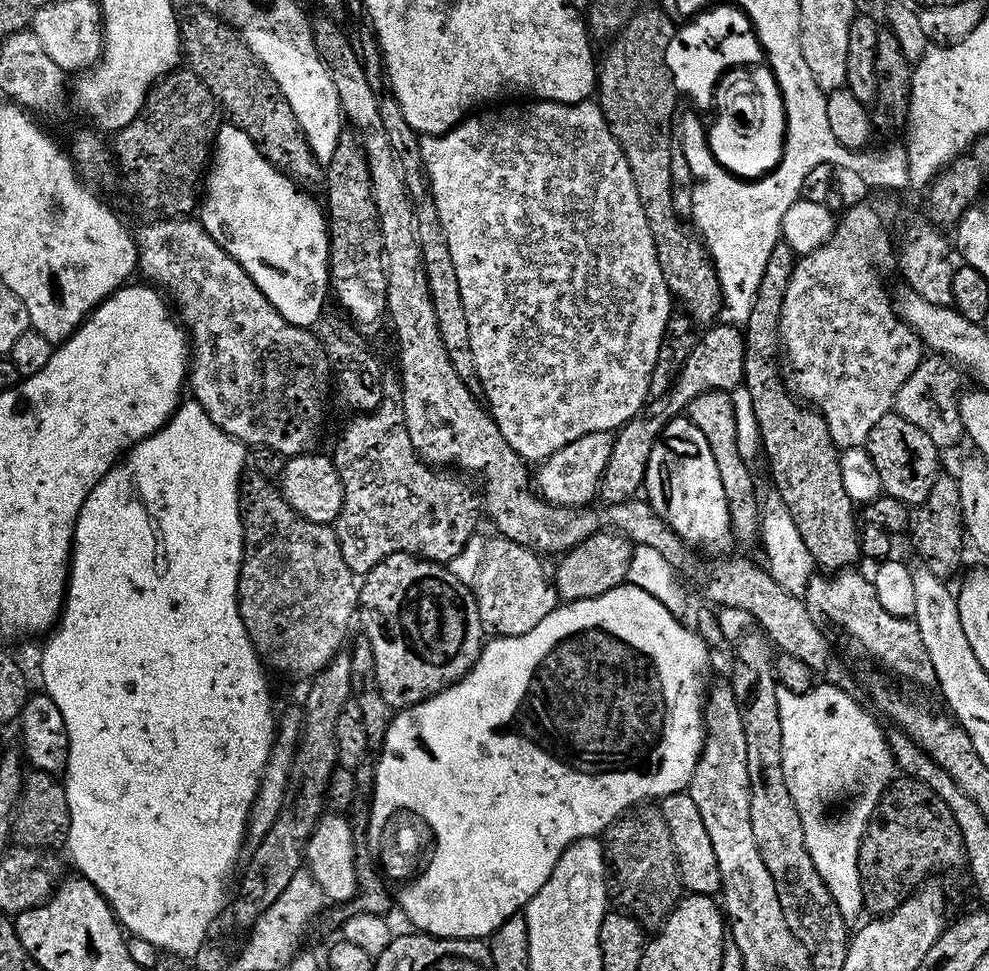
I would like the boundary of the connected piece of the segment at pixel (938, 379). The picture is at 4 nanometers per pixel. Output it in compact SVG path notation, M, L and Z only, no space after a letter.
M932 354L920 361L914 374L910 374L910 378L902 384L896 395L896 415L906 418L906 422L914 422L918 430L930 434L930 442L934 442L934 446L941 450L954 447L964 436L958 403L960 375L961 369L951 360Z

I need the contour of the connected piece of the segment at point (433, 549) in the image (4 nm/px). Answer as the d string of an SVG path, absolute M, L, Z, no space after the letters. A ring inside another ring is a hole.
M376 422L380 424L348 424L336 449L330 452L338 478L344 487L342 510L334 525L338 546L342 550L342 559L350 566L353 574L368 572L382 558L390 554L405 552L411 556L421 556L423 560L451 562L471 536L477 535L476 508L481 507L479 495L472 493L468 484L455 480L451 471L437 470L426 463L414 450L410 434L402 422Z

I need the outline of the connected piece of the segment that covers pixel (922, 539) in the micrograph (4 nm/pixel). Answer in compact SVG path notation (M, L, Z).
M942 472L936 477L930 494L913 513L910 535L916 539L916 552L919 561L930 572L943 580L949 579L958 568L962 556L962 542L966 538L964 517L961 514L961 494L959 481L952 475Z

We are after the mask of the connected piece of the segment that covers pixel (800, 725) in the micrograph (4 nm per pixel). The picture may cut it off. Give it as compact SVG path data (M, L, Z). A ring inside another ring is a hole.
M827 682L817 683L802 694L781 686L777 687L776 693L778 718L782 722L782 774L786 774L786 790L790 790L790 798L794 798L794 806L798 806L798 814L802 818L810 862L814 862L814 870L822 874L822 882L826 882L826 890L830 890L834 902L838 902L838 910L844 921L849 926L859 925L862 920L860 915L866 912L858 874L860 843L874 806L880 801L885 788L892 783L897 771L885 729L880 729L875 718L855 700L857 697L853 693L843 692L838 686ZM843 796L856 797L841 816L824 816L828 804Z

